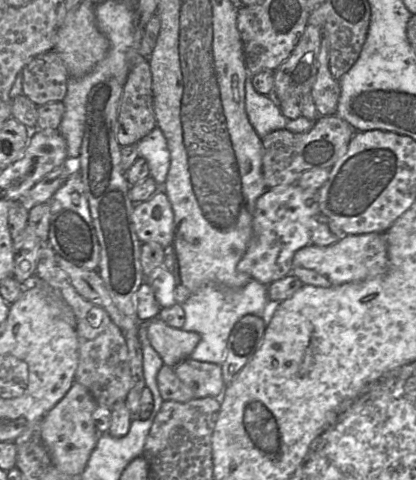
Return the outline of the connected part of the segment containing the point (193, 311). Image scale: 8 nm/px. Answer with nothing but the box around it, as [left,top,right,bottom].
[181,280,273,365]

